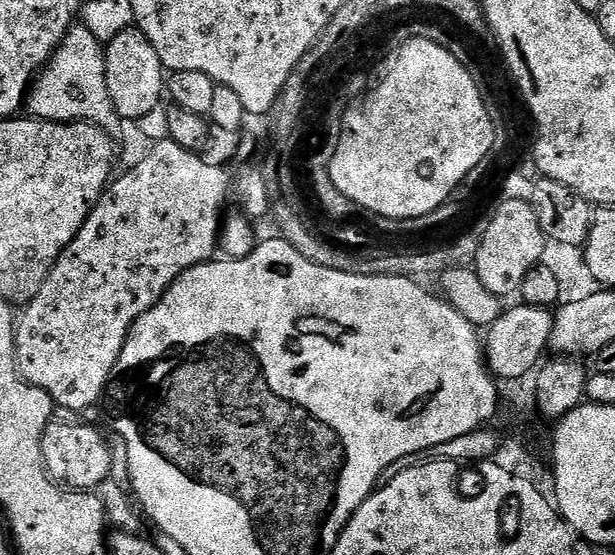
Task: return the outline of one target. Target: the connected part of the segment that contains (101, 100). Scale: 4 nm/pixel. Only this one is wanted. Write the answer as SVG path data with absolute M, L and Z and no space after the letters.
M81 23L74 24L65 40L32 82L25 102L25 111L34 120L87 121L111 131L118 126L119 116L109 99L108 83L105 80L104 44Z

